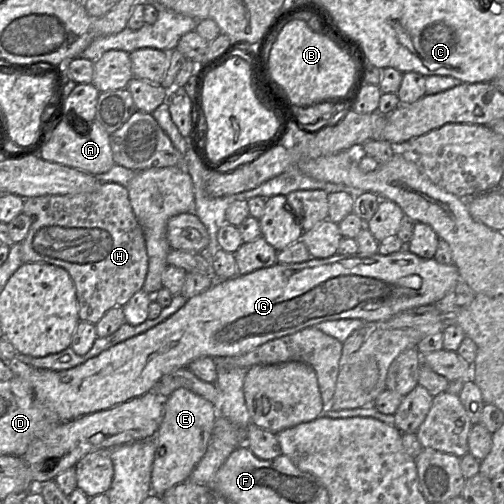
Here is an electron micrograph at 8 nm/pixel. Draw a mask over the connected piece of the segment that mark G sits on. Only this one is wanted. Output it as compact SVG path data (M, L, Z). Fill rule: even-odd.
M406 247L389 255L335 254L329 258L311 258L302 263L277 262L271 267L252 273L216 280L209 289L188 299L183 307L157 326L120 342L69 370L38 369L17 357L8 361L7 365L15 375L31 385L37 402L53 412L60 422L67 422L140 397L153 390L162 376L188 367L198 358L242 355L270 340L329 320L359 319L367 325L375 325L406 309L435 304L459 281L458 269L454 264L440 264L434 257L421 258Z

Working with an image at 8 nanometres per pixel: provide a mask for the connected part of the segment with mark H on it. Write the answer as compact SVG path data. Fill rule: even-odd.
M102 183L100 188L92 193L75 195L44 195L26 198L24 200L23 213L31 218L31 226L22 243L22 264L46 262L64 268L70 275L75 285L78 303L78 316L80 321L96 324L104 314L114 307L123 307L130 298L143 288L148 273L148 255L146 243L141 225L139 224L130 204L127 188L116 183Z

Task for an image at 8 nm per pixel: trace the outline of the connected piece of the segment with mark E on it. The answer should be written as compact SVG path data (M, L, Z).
M178 388L164 400L164 415L154 436L155 457L151 473L152 493L162 496L173 486L188 480L206 453L218 416L217 407L186 388Z

